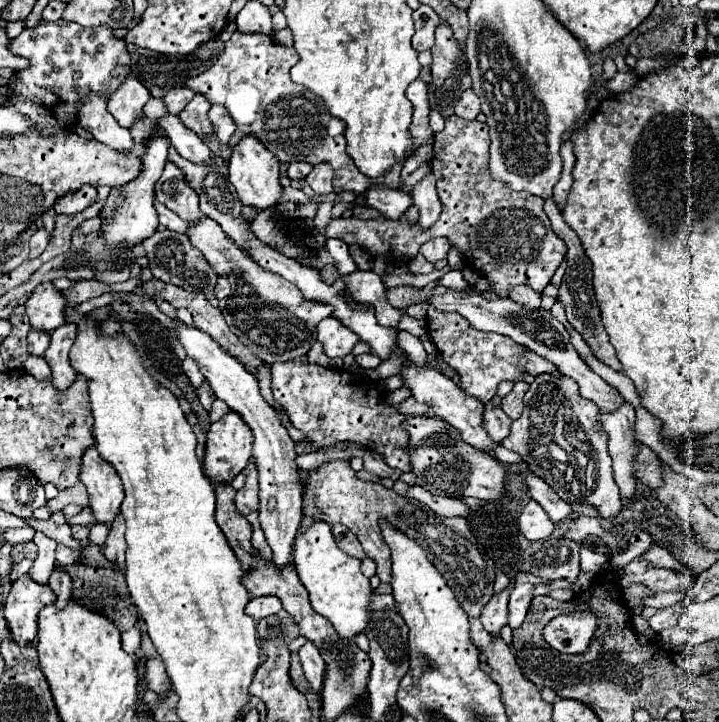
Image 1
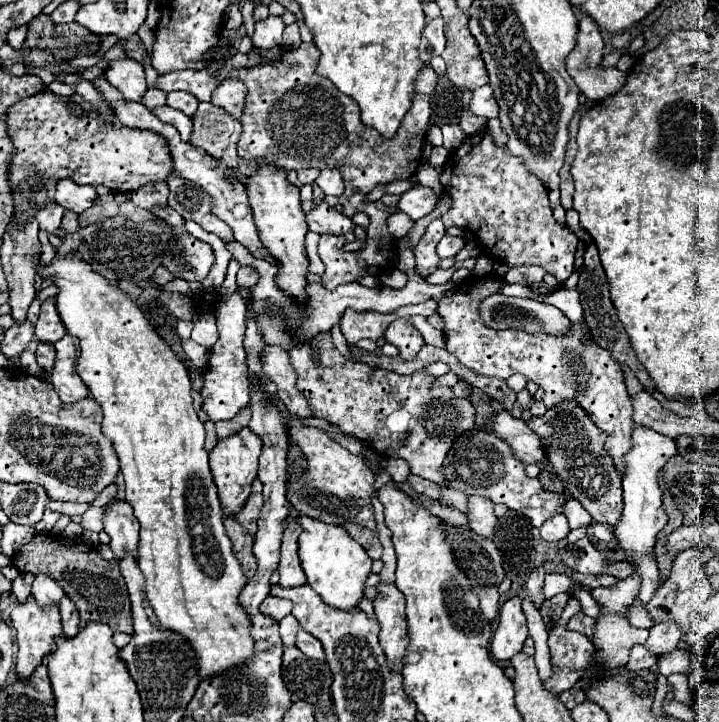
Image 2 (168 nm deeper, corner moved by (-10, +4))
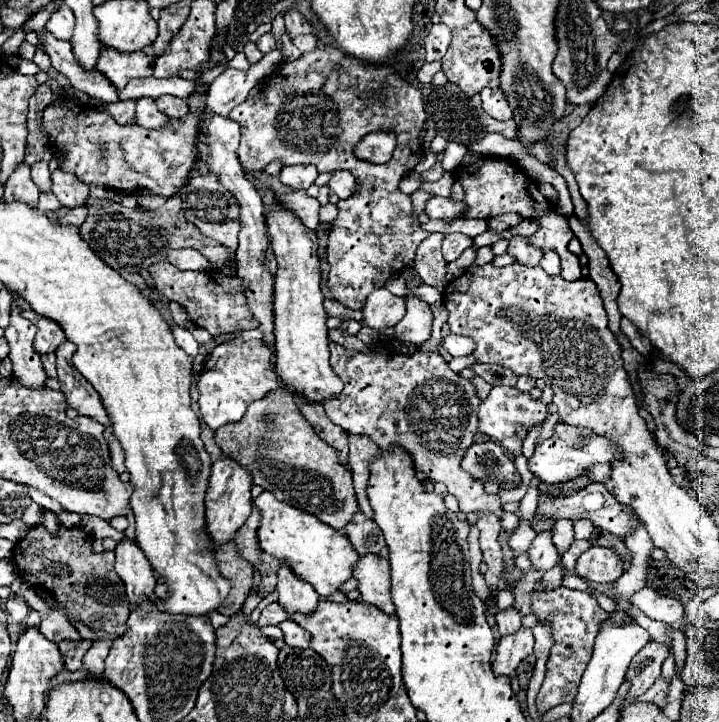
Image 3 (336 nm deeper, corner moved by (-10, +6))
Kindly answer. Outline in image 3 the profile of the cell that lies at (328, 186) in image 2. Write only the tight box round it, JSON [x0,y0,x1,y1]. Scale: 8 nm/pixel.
[328,170,356,198]

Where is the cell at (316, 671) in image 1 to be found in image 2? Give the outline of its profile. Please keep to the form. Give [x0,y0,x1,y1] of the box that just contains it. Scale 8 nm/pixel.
[296,630,324,660]

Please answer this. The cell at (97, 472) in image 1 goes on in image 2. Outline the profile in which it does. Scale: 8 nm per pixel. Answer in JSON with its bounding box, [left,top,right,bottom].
[104,500,140,560]

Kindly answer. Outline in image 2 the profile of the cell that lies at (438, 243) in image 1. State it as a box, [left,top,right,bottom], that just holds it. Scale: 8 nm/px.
[438,236,464,258]

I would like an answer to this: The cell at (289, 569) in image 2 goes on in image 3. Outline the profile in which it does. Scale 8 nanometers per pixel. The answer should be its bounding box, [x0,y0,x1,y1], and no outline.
[276,564,320,614]

